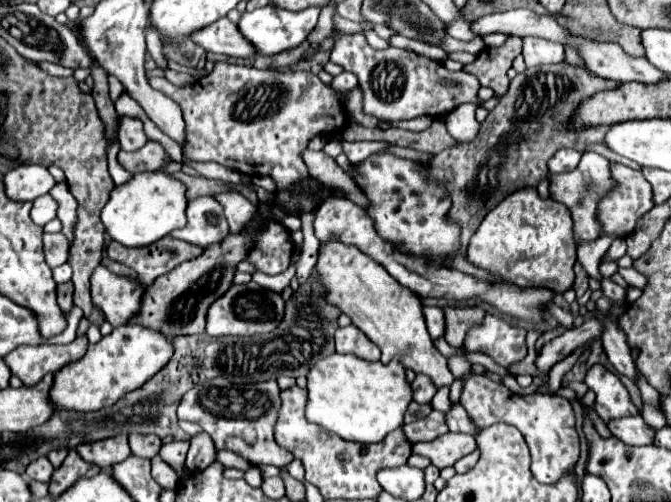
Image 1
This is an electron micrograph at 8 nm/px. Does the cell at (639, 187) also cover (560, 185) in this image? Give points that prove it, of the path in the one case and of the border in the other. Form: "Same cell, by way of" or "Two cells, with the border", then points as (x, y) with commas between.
Two cells, with the border (600, 237), (599, 225), (594, 215), (602, 195), (605, 195), (606, 191), (613, 187), (613, 181), (610, 177), (610, 163)

